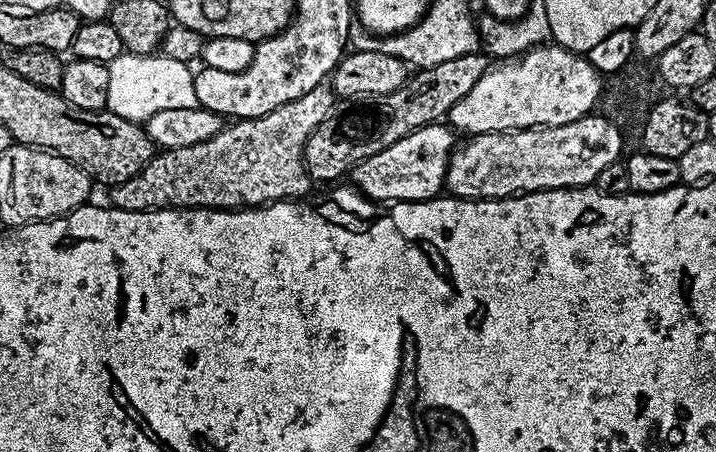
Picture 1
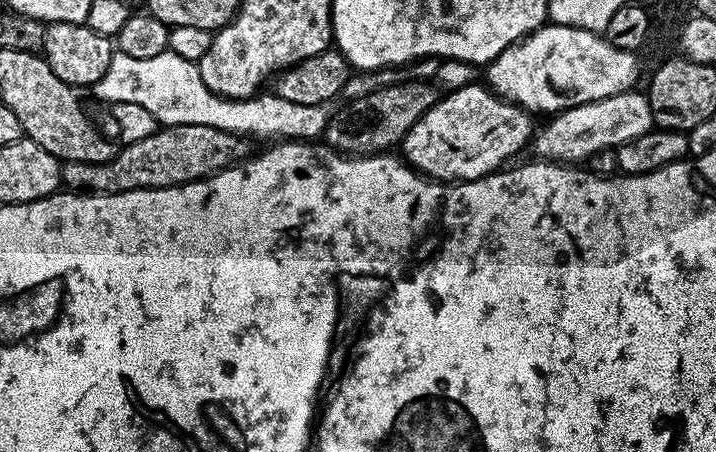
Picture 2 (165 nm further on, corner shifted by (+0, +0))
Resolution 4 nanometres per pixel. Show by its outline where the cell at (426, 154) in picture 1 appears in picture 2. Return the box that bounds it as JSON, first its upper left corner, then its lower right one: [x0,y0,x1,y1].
[402,84,534,182]

